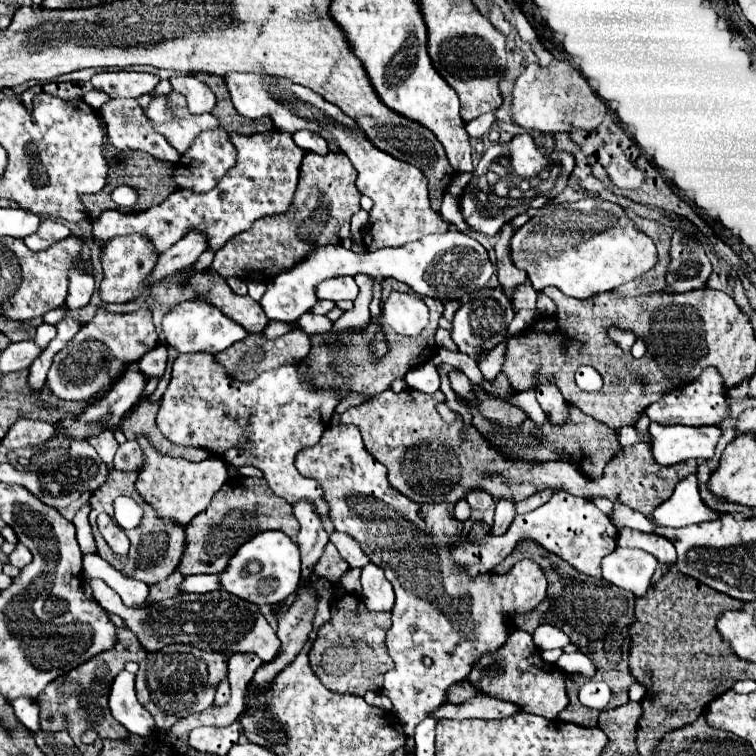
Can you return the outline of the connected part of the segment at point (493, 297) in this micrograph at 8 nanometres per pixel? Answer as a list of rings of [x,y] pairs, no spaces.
[[[479,289],[455,313],[455,319],[452,321],[451,339],[455,341],[455,345],[461,353],[473,357],[481,351],[487,351],[487,349],[493,349],[495,345],[499,345],[499,341],[507,333],[509,323],[513,321],[513,315],[515,315],[513,303],[505,297],[503,291],[499,291],[499,289]]]

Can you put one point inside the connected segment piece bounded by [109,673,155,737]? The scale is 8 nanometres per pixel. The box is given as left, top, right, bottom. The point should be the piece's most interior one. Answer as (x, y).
(126, 709)

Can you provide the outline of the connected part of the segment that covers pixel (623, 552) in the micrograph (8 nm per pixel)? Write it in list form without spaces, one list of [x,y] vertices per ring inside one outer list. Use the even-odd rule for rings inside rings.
[[[617,547],[601,561],[603,579],[621,589],[631,591],[635,597],[647,593],[655,569],[657,569],[657,559],[641,549]],[[615,567],[619,567],[619,571]]]

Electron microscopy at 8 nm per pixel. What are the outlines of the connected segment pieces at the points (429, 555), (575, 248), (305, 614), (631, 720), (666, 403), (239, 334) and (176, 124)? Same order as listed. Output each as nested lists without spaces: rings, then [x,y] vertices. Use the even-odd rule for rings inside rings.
[[[355,425],[327,427],[327,433],[323,433],[319,443],[303,449],[297,455],[295,465],[303,477],[315,479],[323,487],[335,529],[357,539],[365,555],[385,571],[385,577],[395,589],[397,599],[391,611],[393,625],[387,631],[387,651],[395,661],[395,667],[385,673],[383,693],[387,693],[393,707],[397,709],[397,717],[403,725],[405,735],[413,737],[417,723],[423,721],[423,717],[427,719],[431,711],[443,705],[447,689],[465,679],[471,673],[473,663],[483,653],[497,651],[507,641],[511,629],[509,615],[527,613],[545,599],[547,591],[545,573],[535,561],[523,559],[507,575],[485,573],[479,577],[467,577],[467,573],[463,573],[463,569],[459,569],[459,565],[451,561],[451,553],[447,553],[447,545],[451,545],[455,539],[461,539],[463,533],[463,523],[455,519],[453,505],[447,503],[419,505],[409,497],[405,497],[403,493],[399,493],[397,489],[393,489],[387,481],[387,467],[381,465],[373,455],[369,455],[369,451],[363,447],[361,433]],[[423,657],[429,657],[433,661],[431,667],[425,667],[421,663]]]
[[[591,197],[577,203],[541,207],[533,219],[513,233],[509,251],[513,265],[527,273],[535,291],[551,285],[575,299],[613,291],[657,263],[655,243],[635,231],[625,211],[615,203]]]
[[[309,583],[297,591],[297,599],[293,601],[293,605],[279,615],[277,637],[281,639],[281,651],[275,661],[265,663],[257,669],[253,677],[255,687],[267,685],[285,665],[295,659],[295,655],[307,643],[307,633],[311,631],[311,621],[316,609],[317,599],[313,593],[313,585]]]
[[[629,701],[617,709],[601,711],[599,727],[609,737],[607,745],[635,745],[635,725],[641,713],[643,709],[635,701]]]
[[[705,369],[693,383],[675,389],[667,395],[663,395],[657,403],[651,403],[643,415],[649,417],[649,421],[655,421],[659,425],[717,425],[729,415],[727,395],[723,389],[723,379],[717,373],[717,369]]]
[[[199,299],[183,301],[177,307],[173,307],[163,319],[163,333],[167,343],[181,353],[221,353],[249,335],[241,325],[225,317],[215,305]]]
[[[171,93],[155,97],[143,111],[151,125],[155,125],[177,151],[187,151],[201,131],[219,127],[219,121],[211,113],[193,115],[181,103],[171,101]]]

